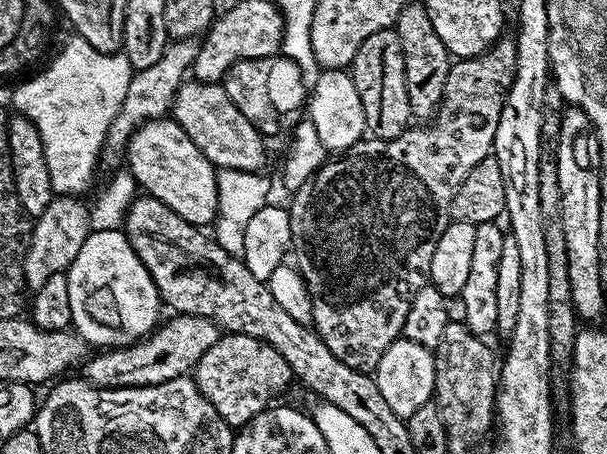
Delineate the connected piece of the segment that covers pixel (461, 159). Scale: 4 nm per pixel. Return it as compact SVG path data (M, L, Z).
M509 37L499 39L494 46L476 57L451 62L442 100L433 119L425 125L407 127L406 132L395 139L363 138L348 153L325 162L309 183L300 186L298 191L293 192L291 199L294 200L288 203L291 241L293 250L299 251L296 267L301 272L307 289L310 291L312 317L314 318L313 328L324 341L324 345L328 345L330 352L336 357L340 357L340 361L344 361L344 365L352 365L352 369L357 371L374 372L380 365L380 357L384 357L388 345L392 345L402 335L404 321L408 317L408 309L412 309L412 297L416 297L416 293L420 293L420 289L427 286L432 265L432 252L436 250L436 241L440 241L440 233L444 233L446 226L452 222L450 217L452 197L456 193L456 189L460 189L460 181L464 181L464 177L468 177L468 173L472 173L473 167L480 165L480 161L484 161L484 157L491 154L496 137L496 125L500 125L500 113L504 109L506 94L515 77L516 42Z

